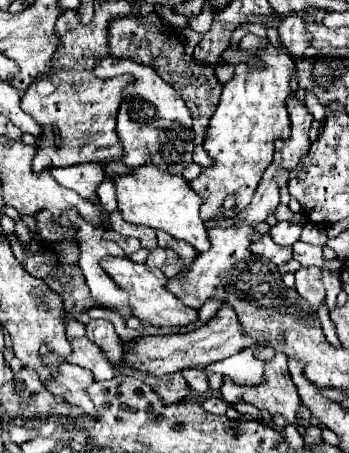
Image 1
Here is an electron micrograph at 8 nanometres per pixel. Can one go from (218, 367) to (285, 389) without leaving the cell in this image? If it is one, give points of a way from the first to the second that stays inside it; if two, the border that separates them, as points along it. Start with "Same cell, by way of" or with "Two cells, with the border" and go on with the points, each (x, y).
Two cells, with the border (223, 377), (229, 377), (232, 381), (235, 381), (237, 384), (242, 385), (257, 385), (263, 383), (264, 362)

